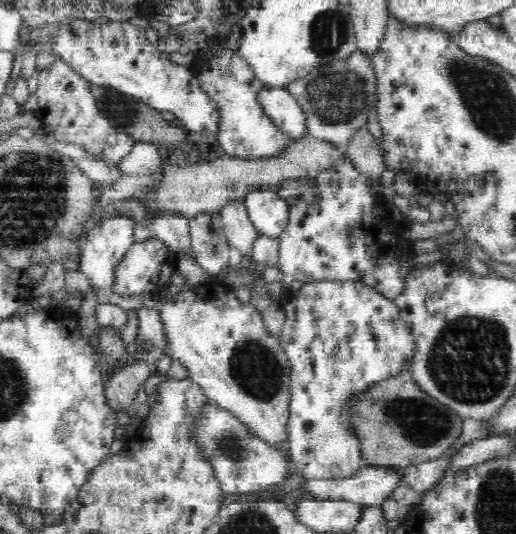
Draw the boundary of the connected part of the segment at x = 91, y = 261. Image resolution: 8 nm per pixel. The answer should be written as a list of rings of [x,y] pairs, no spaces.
[[[107,218],[100,222],[96,228],[87,233],[87,237],[78,246],[80,248],[79,270],[89,282],[90,290],[103,291],[109,294],[116,287],[118,267],[130,245],[134,243],[132,222],[126,218]]]

